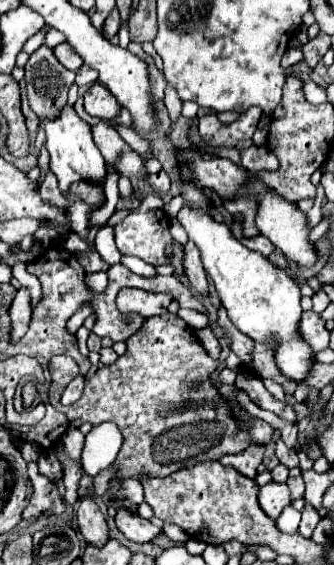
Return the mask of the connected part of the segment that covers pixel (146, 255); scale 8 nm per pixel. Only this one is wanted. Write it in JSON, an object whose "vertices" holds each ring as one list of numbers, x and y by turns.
{"vertices":[[133,195,131,199,119,199,117,211,127,209,127,211,135,211,135,213,129,213,129,217,115,225,114,238,117,249,123,255,139,257,149,265,165,265,167,263,165,247,167,247,167,243,173,241,173,237,169,235,169,217,159,209,157,211,147,211,147,213,137,213,139,205,141,205,141,197,137,197,137,195]]}

